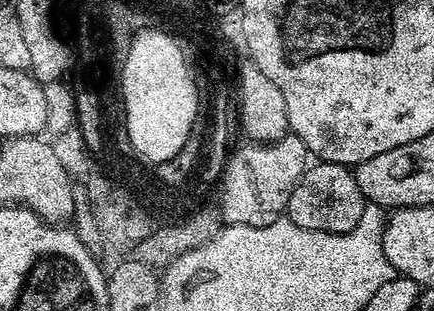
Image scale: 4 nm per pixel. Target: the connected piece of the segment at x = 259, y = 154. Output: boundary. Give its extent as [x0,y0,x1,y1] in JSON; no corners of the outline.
[217,133,309,226]

